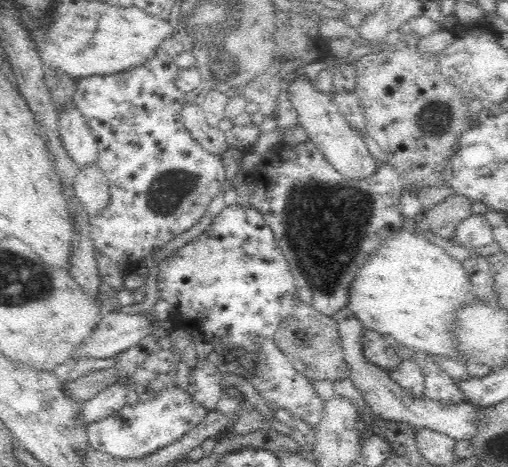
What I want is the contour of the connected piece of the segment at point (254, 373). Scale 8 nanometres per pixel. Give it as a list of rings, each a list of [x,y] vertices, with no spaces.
[[[254,206],[224,207],[204,234],[158,264],[159,298],[170,304],[174,328],[188,330],[195,342],[197,364],[189,374],[187,390],[194,402],[199,402],[208,412],[214,411],[222,395],[224,375],[236,374],[246,379],[272,408],[286,409],[305,421],[302,424],[305,430],[314,430],[321,421],[325,402],[315,392],[313,381],[298,372],[273,341],[280,322],[298,304],[298,291],[288,262],[280,248],[276,248],[272,234],[262,213]]]

